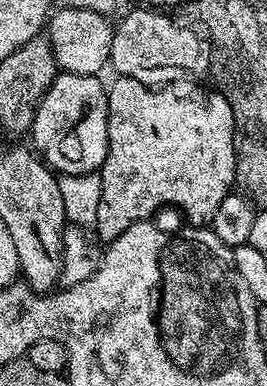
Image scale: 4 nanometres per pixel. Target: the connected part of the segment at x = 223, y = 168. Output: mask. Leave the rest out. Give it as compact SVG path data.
M132 78L114 80L107 90L107 155L101 167L101 208L93 227L98 241L111 242L125 228L155 216L151 214L162 206L184 210L192 227L210 223L217 204L235 186L235 121L229 100L215 88L178 94L171 90L175 88L152 88Z

